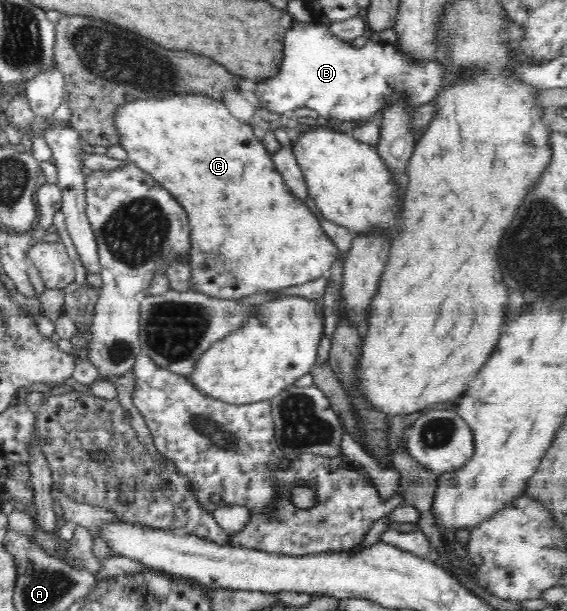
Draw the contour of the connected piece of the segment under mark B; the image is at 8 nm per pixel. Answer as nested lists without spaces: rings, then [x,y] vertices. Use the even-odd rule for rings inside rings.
[[[292,20],[295,24],[291,24],[293,28],[285,34],[285,48],[283,48],[283,54],[280,58],[280,64],[278,65],[278,71],[269,77],[265,77],[264,80],[259,80],[259,84],[257,84],[257,88],[261,88],[263,90],[263,100],[265,102],[261,102],[261,106],[270,110],[271,112],[279,113],[279,114],[289,114],[294,111],[296,108],[311,108],[316,110],[318,114],[321,114],[321,119],[329,116],[329,118],[337,118],[339,122],[343,122],[345,120],[363,120],[363,118],[369,118],[371,114],[375,114],[375,112],[379,112],[389,100],[391,100],[391,86],[393,86],[393,90],[405,90],[407,94],[409,94],[409,98],[411,98],[411,102],[417,105],[427,104],[428,102],[432,102],[432,98],[436,96],[438,90],[441,87],[444,87],[444,80],[442,80],[442,76],[444,75],[444,66],[440,66],[439,62],[435,60],[422,60],[413,59],[409,55],[409,53],[402,52],[401,49],[397,49],[396,45],[393,43],[385,43],[385,46],[381,46],[381,42],[379,44],[373,44],[370,40],[363,46],[363,48],[353,48],[351,46],[351,42],[343,42],[343,40],[339,39],[339,36],[333,35],[333,32],[329,29],[328,25],[323,25],[322,23],[313,21],[310,23],[301,23],[296,20]]]

